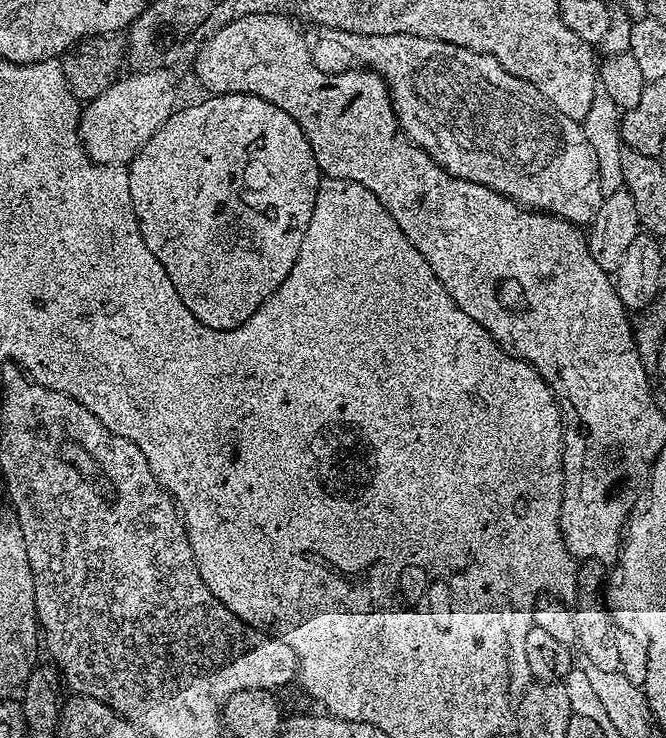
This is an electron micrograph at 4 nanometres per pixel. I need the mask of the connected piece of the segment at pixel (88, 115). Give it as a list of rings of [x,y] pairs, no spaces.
[[[155,68],[149,72],[129,71],[119,80],[115,80],[98,98],[87,101],[80,114],[80,141],[94,164],[129,165],[138,154],[138,150],[166,122],[166,118],[177,107],[176,88],[172,85],[172,76],[164,68]]]

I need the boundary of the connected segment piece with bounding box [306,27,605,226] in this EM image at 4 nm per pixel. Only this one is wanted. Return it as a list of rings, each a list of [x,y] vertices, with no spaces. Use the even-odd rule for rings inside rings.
[[[317,27],[316,32],[308,32],[306,39],[312,49],[312,61],[323,72],[351,72],[358,68],[367,68],[380,73],[388,83],[388,90],[392,94],[392,107],[396,109],[396,121],[400,124],[400,130],[419,148],[424,149],[449,172],[451,176],[457,176],[470,182],[478,182],[506,198],[510,198],[515,204],[523,204],[538,212],[549,212],[552,216],[560,216],[577,226],[591,225],[595,220],[605,196],[602,194],[602,178],[598,178],[598,158],[594,158],[594,150],[590,150],[590,142],[586,142],[584,125],[581,121],[566,118],[553,106],[530,82],[510,74],[494,58],[485,52],[475,52],[462,46],[454,46],[450,42],[442,42],[434,38],[422,38],[414,34],[390,34],[389,36],[371,36],[370,34],[354,34],[346,30],[334,30],[333,28]]]

